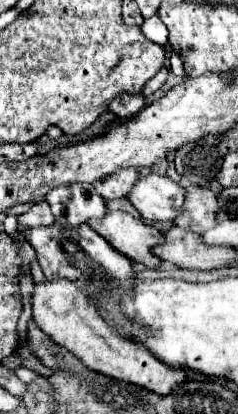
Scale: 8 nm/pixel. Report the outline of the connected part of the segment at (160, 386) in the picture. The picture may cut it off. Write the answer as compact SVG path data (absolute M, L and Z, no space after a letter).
M45 278L43 282L35 284L31 304L37 326L43 332L47 332L55 342L63 344L69 352L79 356L83 364L87 364L95 372L101 372L115 380L125 380L143 386L159 396L171 394L171 388L187 380L183 370L173 370L165 366L145 346L133 340L123 340L119 334L115 334L99 316L97 308L91 304L87 294L83 294L83 290L79 290L79 286L75 286L75 282L67 278L53 278L51 282L47 282Z

